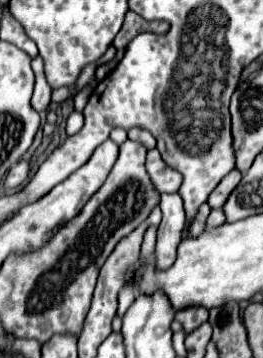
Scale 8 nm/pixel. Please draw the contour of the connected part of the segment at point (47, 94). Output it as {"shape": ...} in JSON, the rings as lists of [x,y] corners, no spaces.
{"shape":[[[37,56],[33,60],[33,72],[35,75],[35,85],[33,90],[33,108],[37,112],[45,112],[51,104],[51,86],[45,80],[45,72],[43,72],[43,60]]]}

